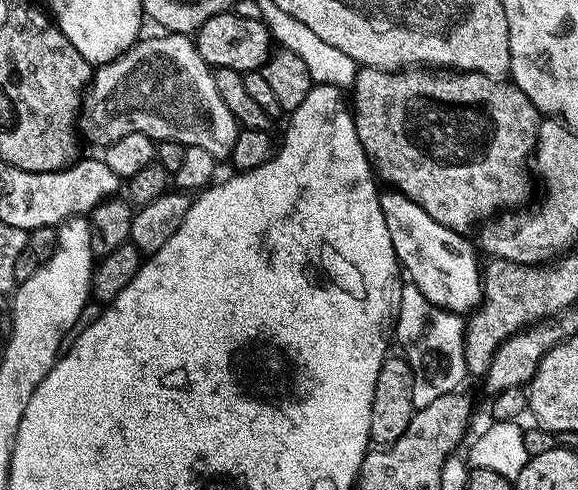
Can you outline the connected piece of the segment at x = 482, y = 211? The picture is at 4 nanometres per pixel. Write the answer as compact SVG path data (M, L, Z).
M412 67L405 70L384 70L360 68L356 72L355 82L351 86L353 99L351 98L352 117L354 119L355 130L361 145L370 158L372 166L383 182L387 181L388 186L394 187L398 192L406 195L407 198L413 199L415 203L427 215L430 215L450 229L459 232L468 232L470 225L478 226L480 223L487 221L488 218L494 218L504 211L514 210L517 206L523 205L527 201L527 196L531 193L531 183L523 174L523 164L528 164L535 150L535 140L537 139L538 127L541 120L541 114L533 103L529 103L529 95L521 91L510 80L499 80L493 77L486 77L480 73L464 73L462 71L432 71L427 67Z

